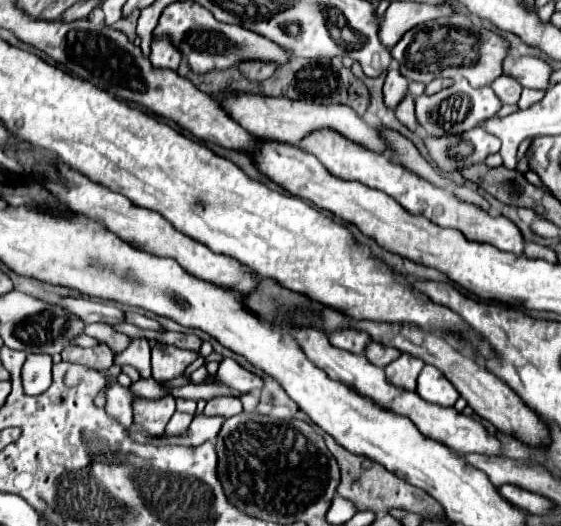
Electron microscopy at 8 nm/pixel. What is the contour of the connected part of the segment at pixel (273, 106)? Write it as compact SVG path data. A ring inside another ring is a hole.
M234 94L234 98L228 98L226 102L220 102L220 108L238 124L248 130L254 136L268 138L268 140L278 140L278 142L288 142L288 144L298 144L306 134L318 128L332 128L346 138L384 154L386 144L382 142L378 130L370 124L366 124L352 108L342 106L342 104L310 104L310 102L298 102L298 100L288 100L288 98L266 98L262 94Z

